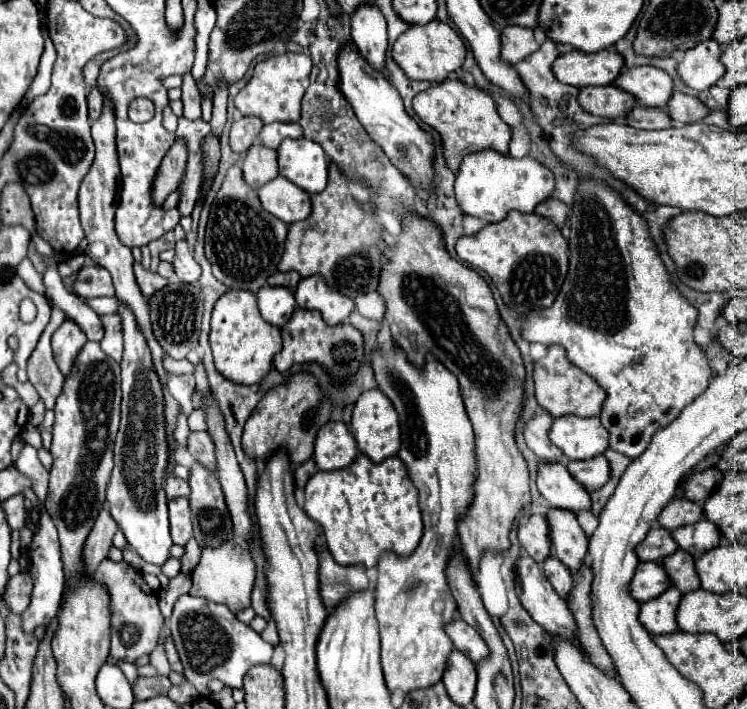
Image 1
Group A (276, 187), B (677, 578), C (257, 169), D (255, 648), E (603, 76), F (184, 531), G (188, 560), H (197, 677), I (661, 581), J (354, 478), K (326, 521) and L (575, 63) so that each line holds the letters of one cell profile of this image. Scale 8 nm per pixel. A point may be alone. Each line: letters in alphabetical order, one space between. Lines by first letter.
A
B
C
D H
E L
F
G
I
J K

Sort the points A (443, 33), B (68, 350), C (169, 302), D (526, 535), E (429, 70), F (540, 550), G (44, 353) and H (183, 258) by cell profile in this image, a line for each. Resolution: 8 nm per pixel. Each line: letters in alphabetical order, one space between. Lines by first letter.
A E
B
C
D F
G
H

